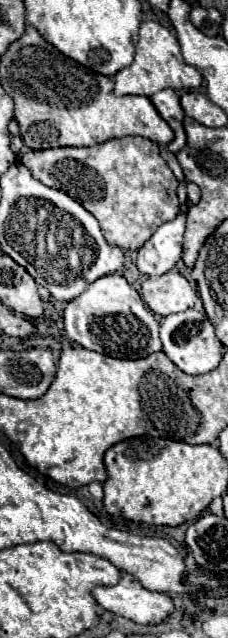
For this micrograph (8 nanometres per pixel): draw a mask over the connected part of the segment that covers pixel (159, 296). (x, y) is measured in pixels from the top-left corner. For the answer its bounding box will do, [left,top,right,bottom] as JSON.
[141,269,197,317]

